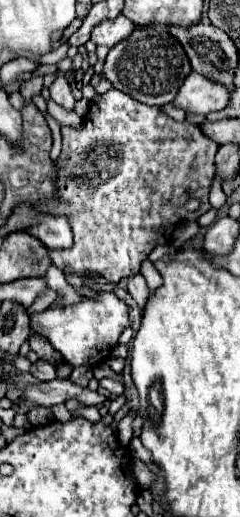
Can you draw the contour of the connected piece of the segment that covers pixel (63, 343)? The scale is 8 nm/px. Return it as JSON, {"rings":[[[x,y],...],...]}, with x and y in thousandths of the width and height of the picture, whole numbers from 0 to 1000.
{"rings":[[[417,567],[408,578],[350,578],[300,594],[225,594],[125,613],[125,632],[192,652],[292,710],[383,710],[392,698],[425,698],[425,671],[475,671],[533,629],[533,590],[475,567]]]}

